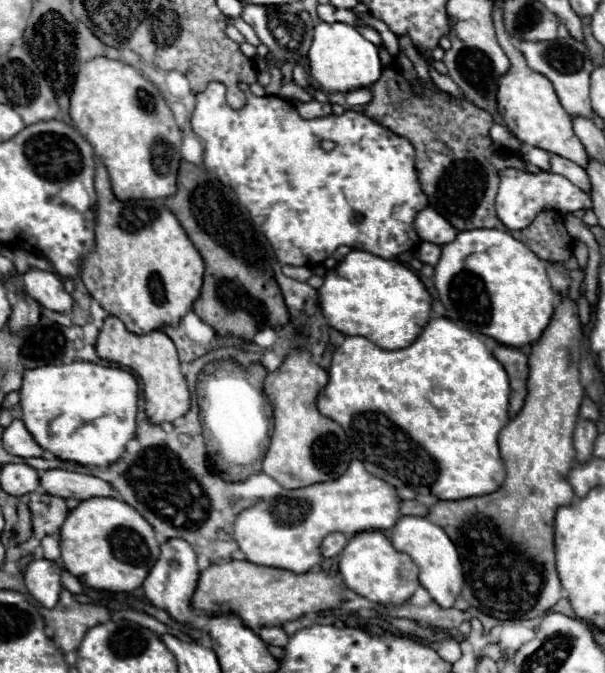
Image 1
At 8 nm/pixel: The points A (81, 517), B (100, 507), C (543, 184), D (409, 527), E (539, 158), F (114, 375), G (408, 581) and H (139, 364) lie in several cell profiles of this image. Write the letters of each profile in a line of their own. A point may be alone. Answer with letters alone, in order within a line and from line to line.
A B
C
D
E
F
G
H

